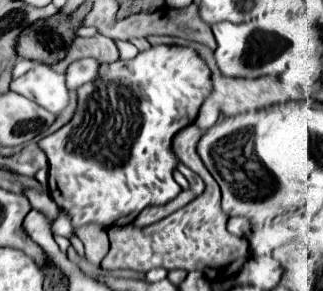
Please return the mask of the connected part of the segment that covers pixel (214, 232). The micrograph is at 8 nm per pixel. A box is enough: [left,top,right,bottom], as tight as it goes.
[101,126,249,272]

